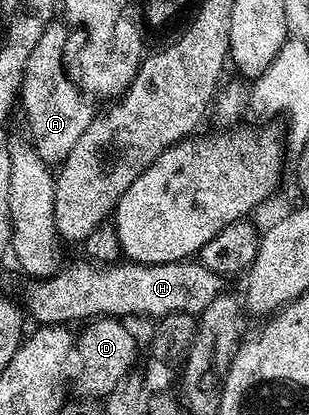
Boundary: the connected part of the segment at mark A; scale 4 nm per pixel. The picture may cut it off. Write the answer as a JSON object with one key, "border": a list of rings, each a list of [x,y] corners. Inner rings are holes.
{"border":[[[45,26],[45,34],[41,34],[41,42],[33,46],[33,54],[29,54],[29,62],[23,71],[23,86],[19,89],[23,116],[27,119],[27,132],[31,147],[41,154],[48,166],[62,163],[69,152],[77,144],[89,122],[95,115],[86,95],[73,90],[73,86],[65,80],[59,62],[59,50],[63,44],[63,30],[59,26]]]}

